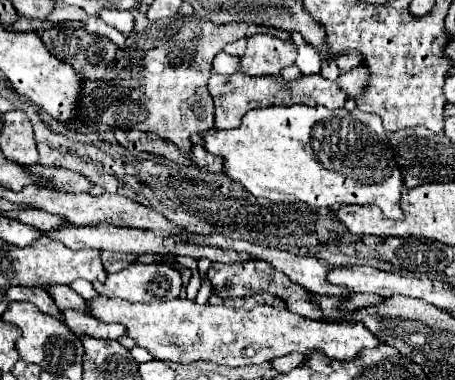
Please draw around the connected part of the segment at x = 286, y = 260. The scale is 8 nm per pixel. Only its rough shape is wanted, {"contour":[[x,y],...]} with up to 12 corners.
{"contour":[[224,236],[192,242],[248,252],[314,294],[352,296],[326,280],[330,264]]}

